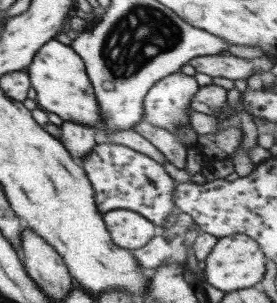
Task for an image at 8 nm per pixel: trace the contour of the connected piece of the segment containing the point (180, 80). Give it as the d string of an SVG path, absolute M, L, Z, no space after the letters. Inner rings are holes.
M180 71L159 79L142 100L143 120L167 129L176 137L174 125L188 123L186 109L198 88L194 76Z

